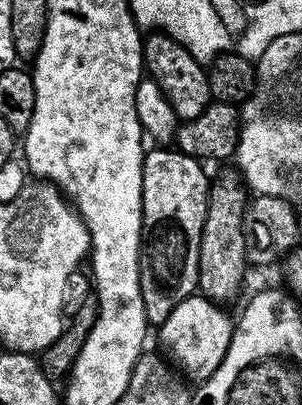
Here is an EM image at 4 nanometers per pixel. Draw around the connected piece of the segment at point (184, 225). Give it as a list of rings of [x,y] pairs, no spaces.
[[[157,149],[141,160],[143,201],[141,202],[141,252],[139,289],[145,321],[160,325],[171,311],[197,291],[199,237],[209,208],[211,179],[205,176],[202,160],[176,149]]]

